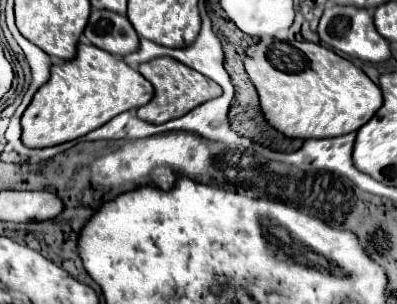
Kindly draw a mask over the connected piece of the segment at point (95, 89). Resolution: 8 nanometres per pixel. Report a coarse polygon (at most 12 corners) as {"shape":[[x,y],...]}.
{"shape":[[94,45],[52,65],[24,111],[26,147],[84,137],[154,87]]}

